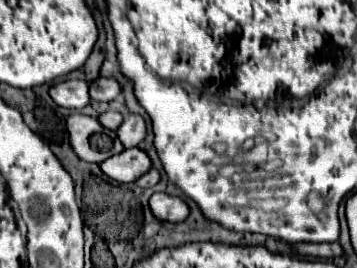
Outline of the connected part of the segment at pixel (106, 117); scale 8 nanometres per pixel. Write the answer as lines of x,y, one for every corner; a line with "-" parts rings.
106,111
106,113
102,113
102,115
98,117
98,121
104,123
104,127
108,127
108,129
112,129
112,131
116,131
116,129
120,127
122,119
124,119
124,117
122,117
120,113
116,113
116,111

